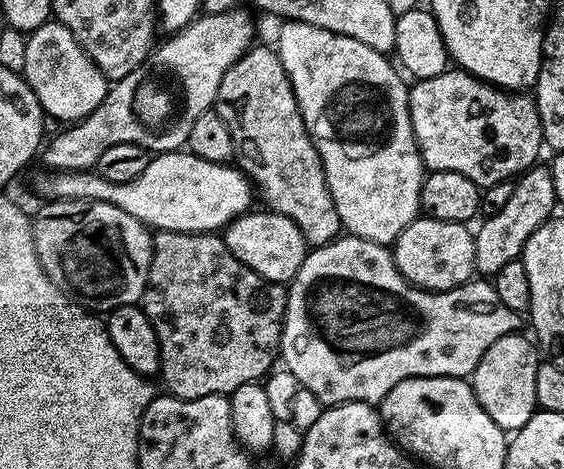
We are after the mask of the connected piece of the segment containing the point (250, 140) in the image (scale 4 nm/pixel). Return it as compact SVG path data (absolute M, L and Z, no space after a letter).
M253 46L226 70L222 86L218 86L214 111L220 115L222 122L226 122L226 126L230 126L230 138L234 138L236 151L235 167L252 181L259 199L261 196L271 211L290 218L290 222L298 226L298 230L304 235L305 245L328 244L341 235L342 225L338 218L338 210L334 206L334 198L324 177L320 155L314 142L308 137L304 119L298 110L298 102L294 98L294 90L290 86L290 78L275 47Z

